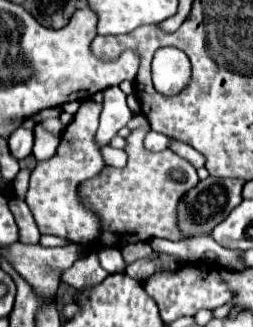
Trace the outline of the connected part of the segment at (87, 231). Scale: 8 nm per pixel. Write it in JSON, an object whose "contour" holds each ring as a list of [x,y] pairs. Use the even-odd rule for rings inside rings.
{"contour":[[[93,100],[79,106],[77,114],[73,116],[73,122],[61,134],[57,152],[49,160],[37,162],[37,166],[31,174],[29,192],[25,198],[41,234],[53,234],[59,238],[67,238],[69,242],[79,244],[79,246],[93,244],[97,240],[99,226],[101,226],[97,222],[99,220],[97,214],[83,208],[83,204],[77,198],[77,186],[83,180],[97,176],[99,170],[105,168],[105,162],[99,152],[101,148],[95,144],[99,114],[101,114],[101,104],[97,104]]]}

